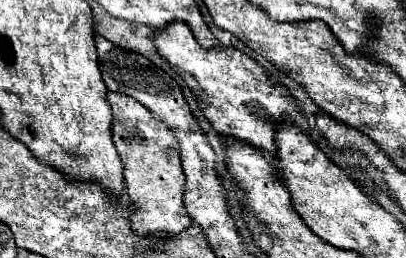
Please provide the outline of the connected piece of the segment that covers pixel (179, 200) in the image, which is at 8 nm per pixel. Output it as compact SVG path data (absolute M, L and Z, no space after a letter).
M108 91L108 103L112 107L112 139L118 155L124 163L126 195L134 203L136 211L130 215L130 223L136 233L170 233L178 235L188 229L194 221L188 217L184 207L184 175L178 157L178 139L162 121L158 121L142 103L128 95Z

